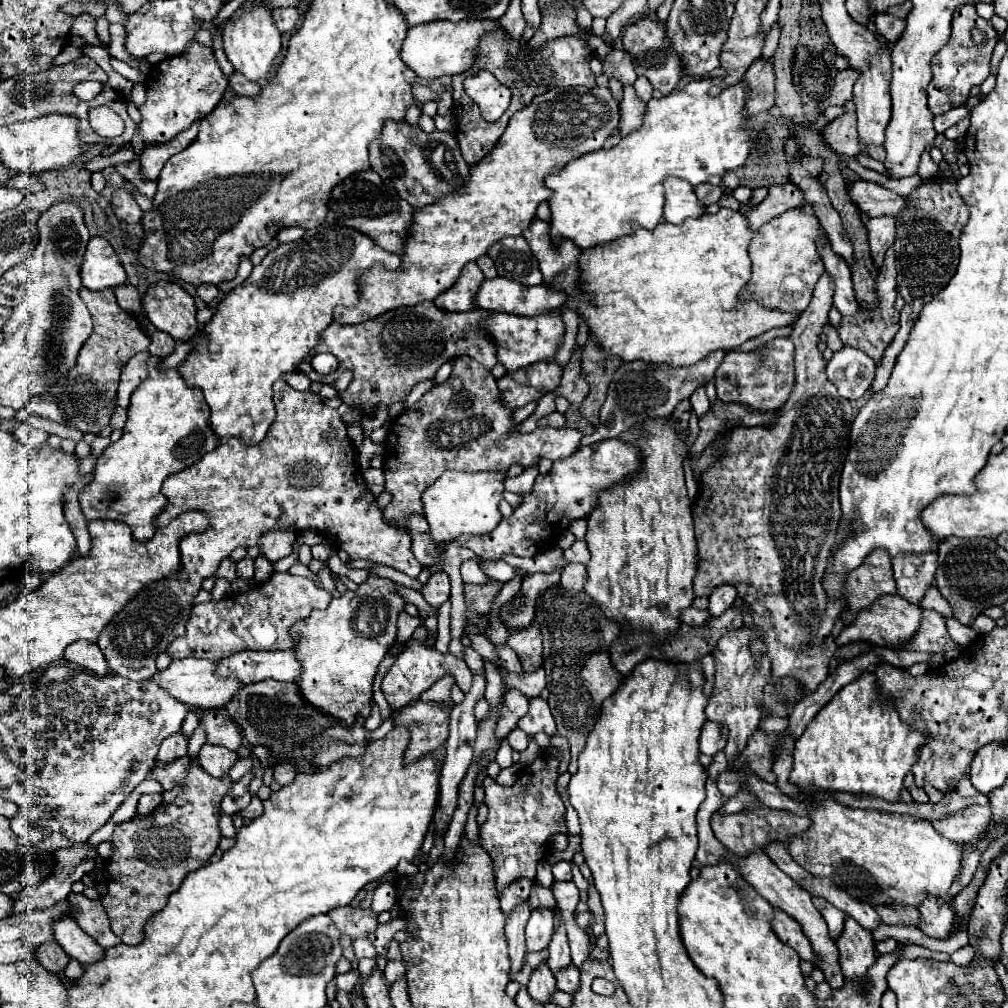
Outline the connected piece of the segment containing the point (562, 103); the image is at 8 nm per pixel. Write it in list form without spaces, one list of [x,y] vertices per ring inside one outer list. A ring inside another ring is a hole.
[[[567,87],[567,89],[551,89],[539,97],[535,97],[523,111],[517,111],[493,147],[479,163],[469,167],[471,177],[465,181],[465,185],[457,193],[445,195],[439,203],[433,203],[429,207],[421,207],[413,211],[413,221],[409,225],[409,237],[403,243],[401,265],[395,271],[387,271],[383,265],[373,265],[367,271],[361,271],[359,279],[359,303],[353,309],[335,307],[333,309],[333,321],[341,325],[357,325],[367,319],[375,319],[377,315],[383,315],[391,309],[405,307],[405,305],[417,305],[421,301],[431,301],[439,293],[447,291],[459,275],[465,263],[475,261],[477,257],[485,255],[491,243],[499,241],[505,235],[521,235],[531,219],[535,217],[535,209],[539,203],[547,201],[551,197],[551,191],[545,187],[545,175],[561,171],[569,161],[597,151],[603,147],[605,139],[611,135],[611,131],[619,125],[619,105],[611,97],[607,87]]]

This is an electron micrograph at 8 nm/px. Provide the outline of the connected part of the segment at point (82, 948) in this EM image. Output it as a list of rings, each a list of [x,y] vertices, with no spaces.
[[[63,915],[53,923],[53,935],[65,953],[79,963],[95,963],[101,959],[103,947],[97,945],[97,941],[89,937],[69,915]]]

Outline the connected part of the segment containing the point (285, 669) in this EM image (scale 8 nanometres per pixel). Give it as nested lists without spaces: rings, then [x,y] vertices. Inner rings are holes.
[[[293,649],[289,651],[241,651],[223,659],[217,667],[217,677],[235,677],[241,685],[251,685],[265,679],[295,681],[301,673]]]

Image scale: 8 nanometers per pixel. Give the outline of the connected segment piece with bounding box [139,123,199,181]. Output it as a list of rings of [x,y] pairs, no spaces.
[[[193,123],[193,127],[189,127],[189,131],[181,131],[181,135],[177,135],[177,139],[171,139],[169,143],[153,143],[153,145],[145,145],[143,153],[139,155],[139,161],[141,161],[141,171],[149,177],[149,179],[157,179],[159,171],[163,169],[165,161],[183,151],[197,135],[197,129],[199,129],[199,123]]]

